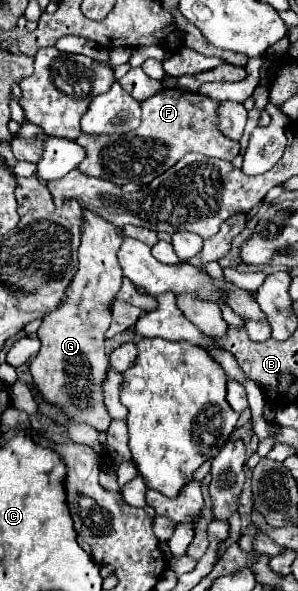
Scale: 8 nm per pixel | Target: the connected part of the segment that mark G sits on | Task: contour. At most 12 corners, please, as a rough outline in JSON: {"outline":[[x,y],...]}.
{"outline":[[83,209],[79,271],[29,363],[47,403],[103,433],[119,227]]}

